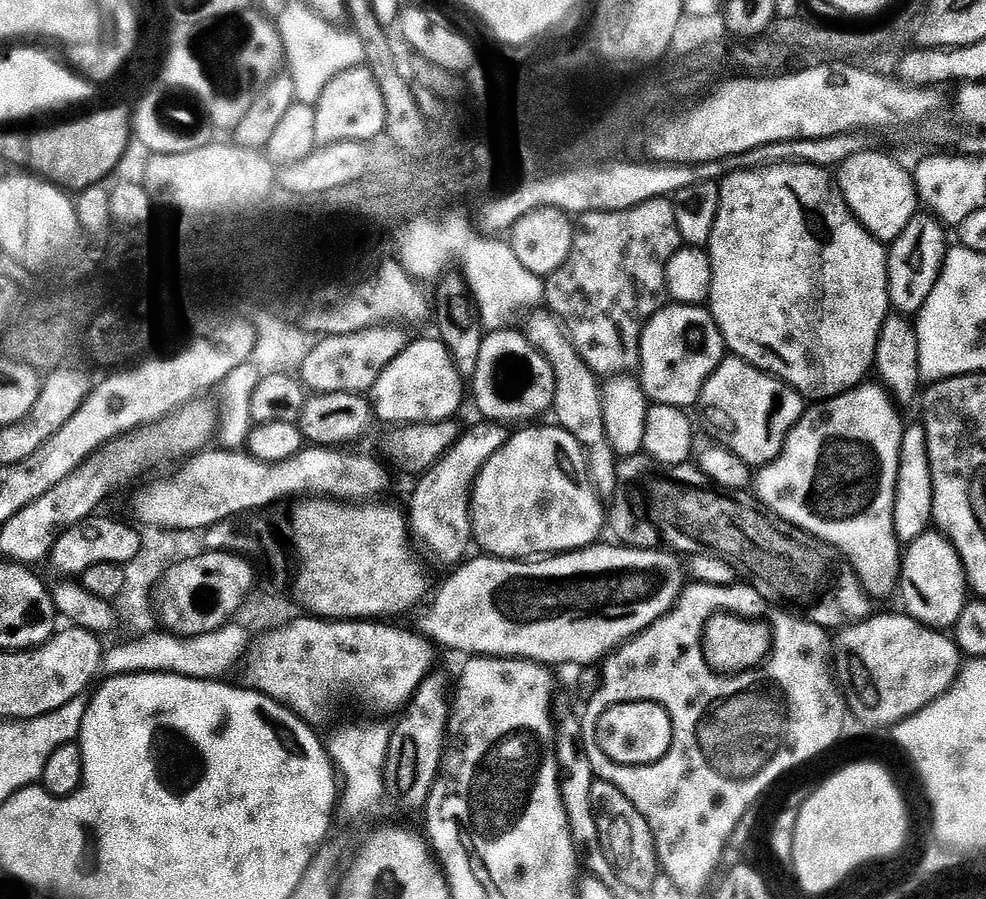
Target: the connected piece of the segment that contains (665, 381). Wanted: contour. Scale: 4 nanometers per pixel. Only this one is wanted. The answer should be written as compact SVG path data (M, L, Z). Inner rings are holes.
M675 302L669 303L667 306L655 312L652 319L644 328L644 333L640 339L640 366L638 369L638 379L640 386L644 390L645 396L648 397L652 404L665 404L666 406L674 406L675 408L683 408L685 410L691 409L691 404L695 405L699 401L704 383L716 373L716 368L722 361L726 359L726 345L724 342L724 335L720 332L720 327L714 322L711 311L707 307L697 306L695 304L677 304Z

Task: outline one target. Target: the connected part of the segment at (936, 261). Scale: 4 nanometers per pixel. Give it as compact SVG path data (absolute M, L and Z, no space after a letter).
M918 214L912 219L910 226L906 226L906 230L902 230L902 234L891 241L888 248L888 302L893 313L905 318L915 317L922 310L926 298L930 298L930 290L934 290L938 282L940 271L944 268L944 257L950 247L950 241L944 237L944 232L945 227L931 215Z

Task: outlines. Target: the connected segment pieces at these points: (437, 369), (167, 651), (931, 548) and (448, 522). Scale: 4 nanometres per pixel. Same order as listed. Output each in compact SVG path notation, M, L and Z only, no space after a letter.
M439 338L433 340L415 340L409 343L407 348L394 358L394 362L387 364L380 371L380 377L370 390L370 403L374 409L377 421L385 420L395 426L407 426L409 424L437 424L440 421L451 421L460 408L460 402L464 394L460 386L461 371L456 369L456 364L448 348Z
M235 622L201 636L174 636L167 630L157 630L133 639L103 653L102 672L105 677L132 676L136 672L163 672L191 680L215 680L227 677L224 675L250 652L250 633Z
M929 530L903 549L898 596L904 599L903 611L927 628L948 630L958 622L964 605L969 603L970 589L964 574L964 564L956 552L955 546L939 531Z
M479 423L468 433L465 431L437 463L416 480L416 489L412 492L412 513L406 516L411 535L413 532L420 539L421 546L440 564L456 566L469 555L468 547L474 544L472 489L484 463L507 442L510 435L503 424Z

